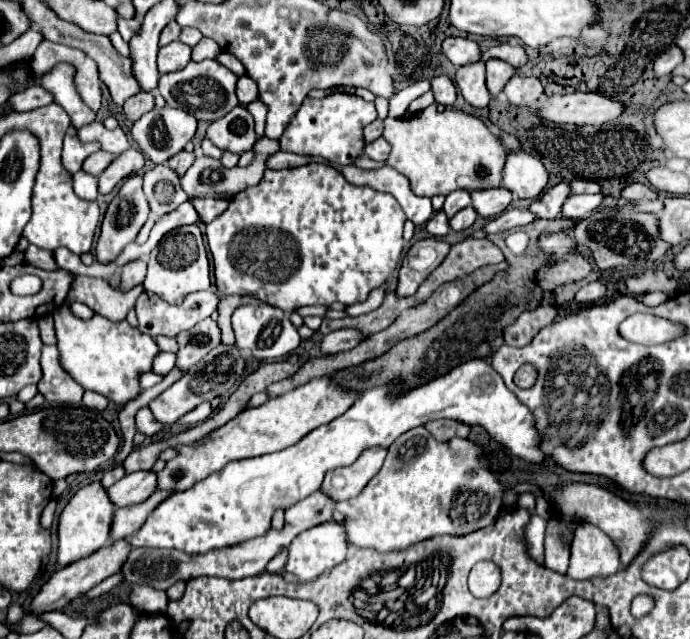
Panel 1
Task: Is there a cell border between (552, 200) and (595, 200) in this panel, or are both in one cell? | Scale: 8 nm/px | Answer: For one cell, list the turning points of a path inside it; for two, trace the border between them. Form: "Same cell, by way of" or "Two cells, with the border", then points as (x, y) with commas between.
Two cells, with the border (561, 217), (561, 213), (564, 204), (566, 203), (566, 200), (568, 200), (568, 198), (575, 191)

